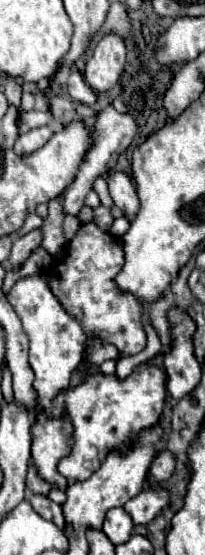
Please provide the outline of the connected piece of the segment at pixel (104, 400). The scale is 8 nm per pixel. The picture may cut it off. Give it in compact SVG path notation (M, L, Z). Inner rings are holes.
M140 364L126 380L116 380L116 376L90 374L84 384L62 392L54 400L52 414L58 416L66 410L74 424L74 448L68 458L58 464L58 472L68 480L68 484L88 480L102 464L104 456L118 446L118 442L128 442L132 434L156 424L162 418L162 406L166 398L166 374L152 364Z

